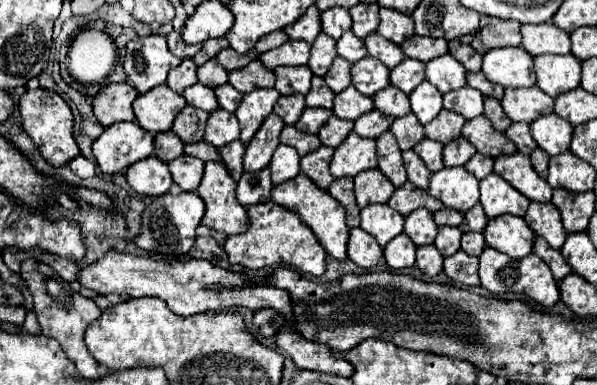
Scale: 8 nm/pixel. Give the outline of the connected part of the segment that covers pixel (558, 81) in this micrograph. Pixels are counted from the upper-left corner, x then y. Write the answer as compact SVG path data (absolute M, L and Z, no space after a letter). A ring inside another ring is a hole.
M572 54L536 56L534 70L538 76L538 88L542 88L550 98L580 86L580 62Z

